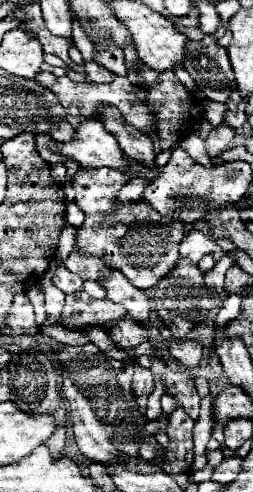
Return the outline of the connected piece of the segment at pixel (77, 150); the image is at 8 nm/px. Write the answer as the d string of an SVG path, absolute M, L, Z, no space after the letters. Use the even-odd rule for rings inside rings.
M97 119L81 121L75 129L73 141L51 145L49 149L53 153L61 153L65 161L77 161L85 169L111 167L125 171L129 167L117 139L107 133L103 123Z

